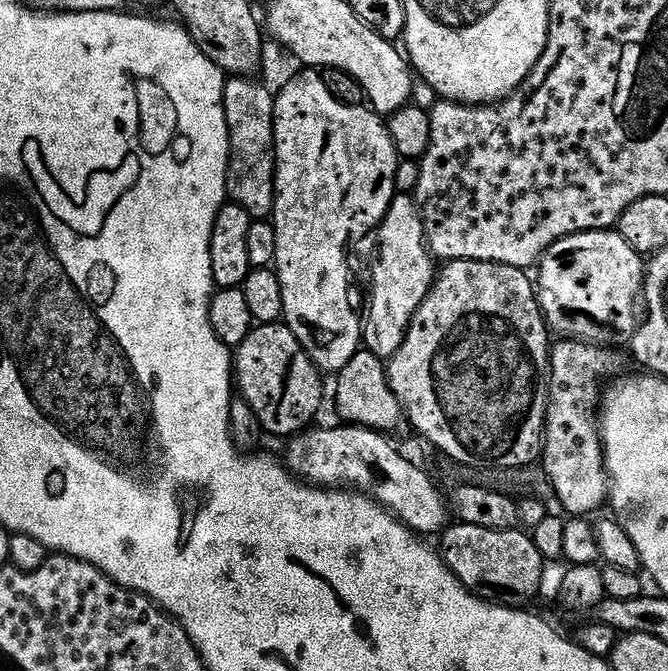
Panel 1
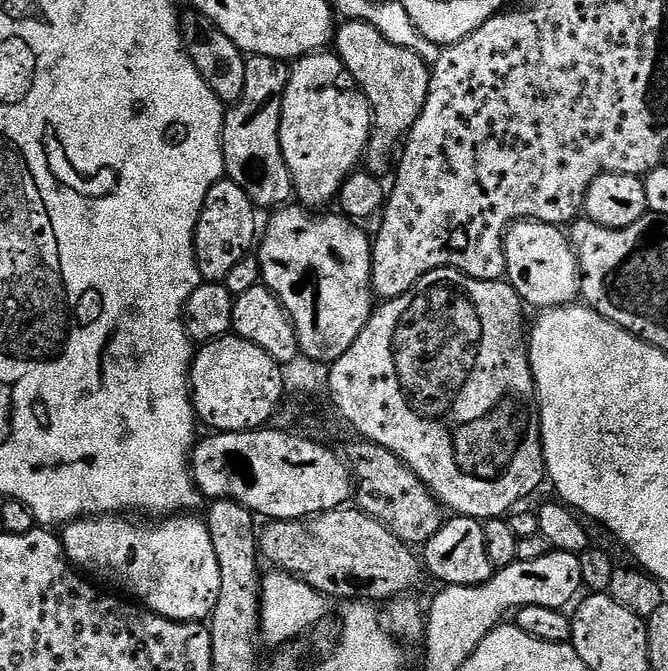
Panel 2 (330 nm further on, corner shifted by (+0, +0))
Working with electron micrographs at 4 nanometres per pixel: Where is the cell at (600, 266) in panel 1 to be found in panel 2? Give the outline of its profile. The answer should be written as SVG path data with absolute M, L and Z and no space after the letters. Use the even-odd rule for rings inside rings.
M518 222L507 233L507 279L520 293L525 305L532 304L539 310L551 310L577 303L576 295L582 292L582 264L578 252L554 224ZM577 256L577 260L576 260Z

